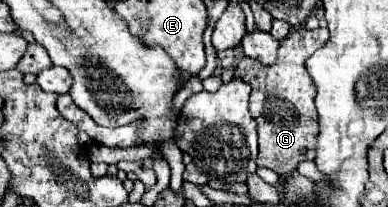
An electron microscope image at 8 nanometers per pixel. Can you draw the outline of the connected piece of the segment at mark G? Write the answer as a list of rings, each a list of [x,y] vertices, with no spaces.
[[[328,28],[316,30],[294,30],[288,34],[286,40],[280,42],[278,48],[278,62],[272,66],[262,66],[256,60],[242,58],[234,70],[234,76],[246,80],[252,86],[250,94],[250,114],[258,122],[258,166],[270,168],[276,174],[292,172],[300,162],[314,160],[316,150],[316,86],[306,70],[306,58],[310,58],[320,46],[328,42]]]

